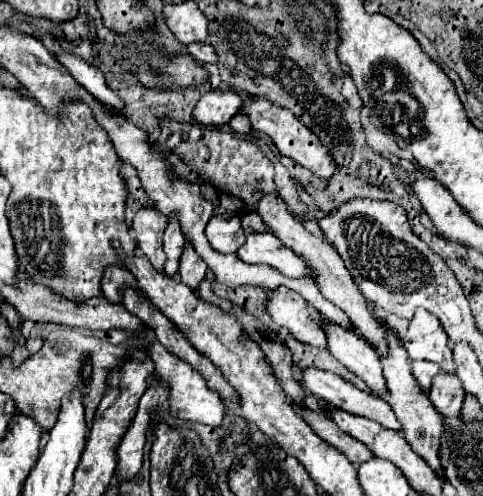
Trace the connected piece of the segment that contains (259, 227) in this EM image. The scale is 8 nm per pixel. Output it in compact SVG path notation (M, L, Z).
M249 212L249 214L243 218L243 228L245 228L245 230L251 228L251 230L257 230L257 232L263 232L263 230L265 230L261 218L259 218L255 212Z

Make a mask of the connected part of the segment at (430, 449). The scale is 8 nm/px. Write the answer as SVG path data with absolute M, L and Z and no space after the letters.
M391 338L391 356L383 360L383 376L387 382L387 392L389 392L389 406L393 408L397 420L403 426L403 434L407 438L407 442L411 444L411 448L435 470L437 476L443 476L443 464L441 464L441 438L445 434L445 418L435 410L435 406L431 406L431 400L427 398L427 394L423 394L411 374L411 366L407 362L407 352L403 350L401 342L397 338Z

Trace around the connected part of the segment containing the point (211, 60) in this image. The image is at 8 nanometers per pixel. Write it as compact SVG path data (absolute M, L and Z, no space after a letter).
M195 42L195 44L189 44L187 46L187 52L201 64L215 64L217 62L217 54L215 54L215 48L209 46L209 44L201 44L201 42Z

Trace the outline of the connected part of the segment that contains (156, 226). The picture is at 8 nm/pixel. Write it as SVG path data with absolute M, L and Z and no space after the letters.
M141 210L133 218L133 234L139 246L139 252L149 258L155 270L163 272L165 266L165 254L161 248L163 230L167 226L167 218L161 214L155 214L153 210Z

